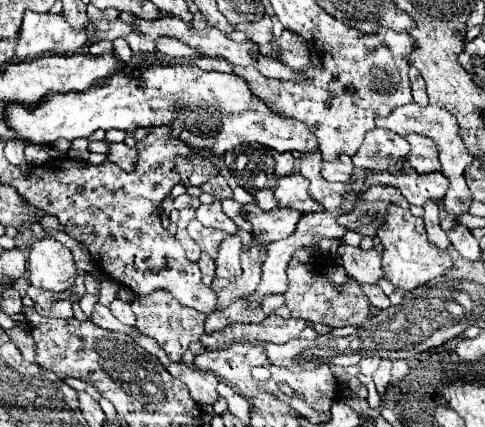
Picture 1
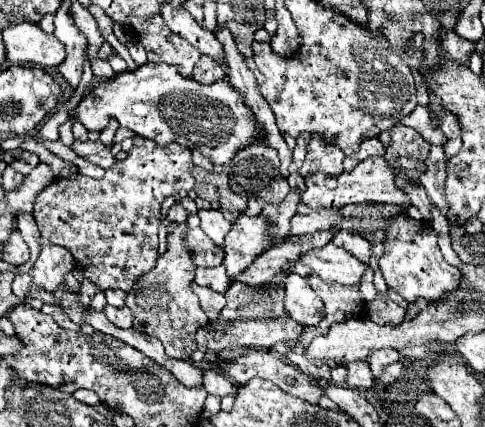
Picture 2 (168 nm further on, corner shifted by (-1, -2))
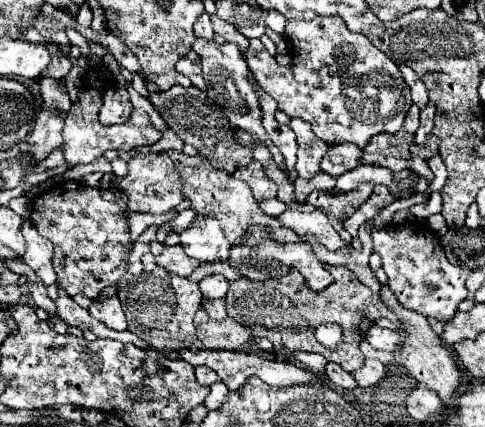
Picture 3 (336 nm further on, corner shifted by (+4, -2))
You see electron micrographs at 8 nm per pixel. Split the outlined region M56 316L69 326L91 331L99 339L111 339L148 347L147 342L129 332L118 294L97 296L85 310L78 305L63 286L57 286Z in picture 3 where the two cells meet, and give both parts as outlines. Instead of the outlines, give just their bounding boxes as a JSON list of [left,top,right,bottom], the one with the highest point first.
[[56,286,148,347],[87,293,128,331]]

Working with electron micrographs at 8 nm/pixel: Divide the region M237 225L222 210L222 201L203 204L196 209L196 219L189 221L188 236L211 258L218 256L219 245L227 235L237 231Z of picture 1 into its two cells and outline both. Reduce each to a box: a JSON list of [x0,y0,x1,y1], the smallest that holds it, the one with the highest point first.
[[196,199,237,234],[187,219,228,259]]

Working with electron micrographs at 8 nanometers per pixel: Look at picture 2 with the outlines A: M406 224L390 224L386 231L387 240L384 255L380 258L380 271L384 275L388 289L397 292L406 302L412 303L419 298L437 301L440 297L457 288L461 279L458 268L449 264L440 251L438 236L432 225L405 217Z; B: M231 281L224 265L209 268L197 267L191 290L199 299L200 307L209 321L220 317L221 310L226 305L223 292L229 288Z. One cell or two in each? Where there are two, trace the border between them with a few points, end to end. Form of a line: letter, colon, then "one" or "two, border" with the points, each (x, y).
A: one
B: two, border (195, 280), (200, 285), (222, 293)

